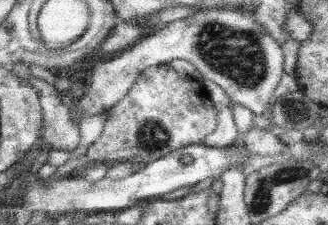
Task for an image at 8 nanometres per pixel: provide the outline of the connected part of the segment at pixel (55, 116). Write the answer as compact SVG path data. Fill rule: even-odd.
M31 75L28 79L38 92L41 113L40 139L52 149L73 152L78 145L78 126L72 122L72 114L63 93L48 81Z

